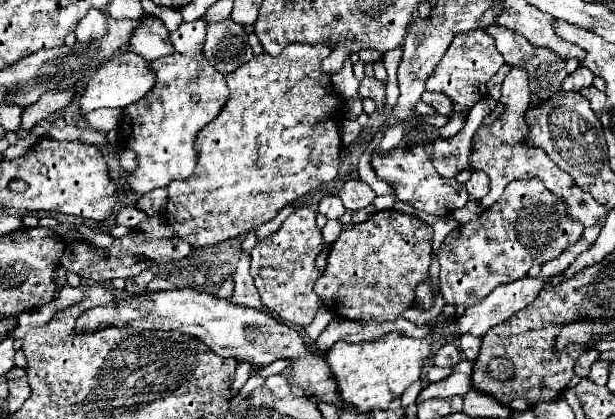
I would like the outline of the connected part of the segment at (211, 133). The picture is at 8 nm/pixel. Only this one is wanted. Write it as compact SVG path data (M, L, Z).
M327 41L319 45L293 43L277 57L261 53L227 75L231 95L219 117L207 123L195 139L199 159L195 173L199 175L167 185L169 199L165 215L169 217L169 225L185 243L191 247L209 247L243 235L271 221L287 203L293 203L301 195L317 189L321 183L335 179L341 153L339 123L335 119L339 119L345 101L331 89L329 75L319 69L321 61L329 53L331 45Z

